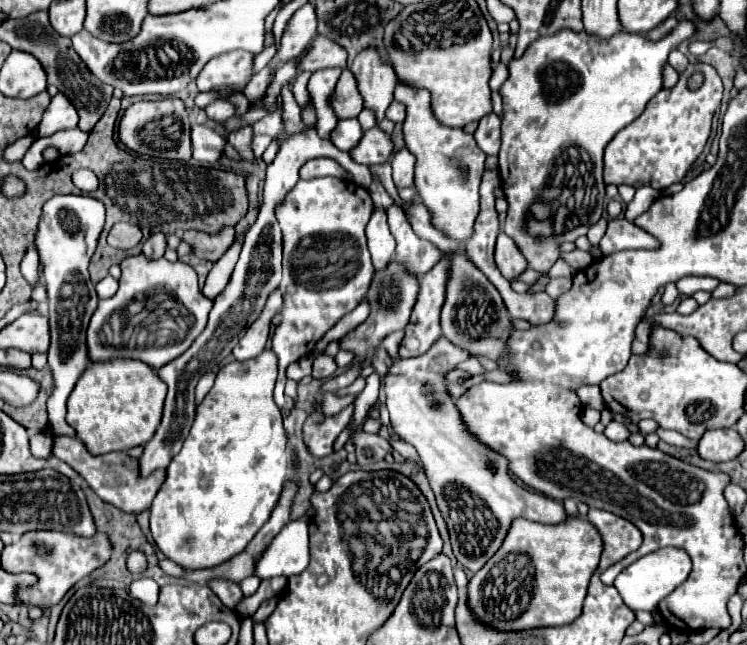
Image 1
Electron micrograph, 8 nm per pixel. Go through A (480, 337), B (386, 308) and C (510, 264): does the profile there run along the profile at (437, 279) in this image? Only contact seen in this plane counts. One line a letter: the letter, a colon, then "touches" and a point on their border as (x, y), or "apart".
A: touches (443, 297)
B: touches (414, 303)
C: apart

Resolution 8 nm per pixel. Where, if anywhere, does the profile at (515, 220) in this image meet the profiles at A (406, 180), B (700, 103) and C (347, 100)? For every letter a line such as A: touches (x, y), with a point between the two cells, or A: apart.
A: apart
B: touches (621, 130)
C: apart

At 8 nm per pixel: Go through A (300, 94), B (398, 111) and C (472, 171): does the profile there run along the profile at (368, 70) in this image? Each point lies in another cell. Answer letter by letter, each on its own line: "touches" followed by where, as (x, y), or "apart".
A: apart
B: touches (387, 108)
C: touches (394, 89)

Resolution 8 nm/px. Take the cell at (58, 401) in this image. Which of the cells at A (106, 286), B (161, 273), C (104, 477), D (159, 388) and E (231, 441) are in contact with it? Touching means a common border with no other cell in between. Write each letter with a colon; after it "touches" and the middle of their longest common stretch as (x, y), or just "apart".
A: touches (96, 292)
B: touches (86, 332)
C: touches (64, 434)
D: touches (68, 397)
E: apart

